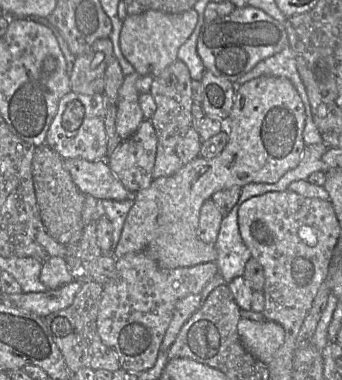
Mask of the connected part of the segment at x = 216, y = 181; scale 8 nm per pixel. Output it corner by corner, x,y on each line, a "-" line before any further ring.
261,75
237,87
231,112
225,121
228,142
223,151
212,159
199,156
183,164
175,174
155,178
148,188
134,193
134,203
124,222
120,240
113,249
113,256
119,258
129,252
147,250
163,269
216,262
215,245
203,242
197,234
203,203
212,198
215,192
234,186
242,188
249,183
273,184
286,172
295,168
305,147
303,141
305,118
303,102
291,81
285,77

